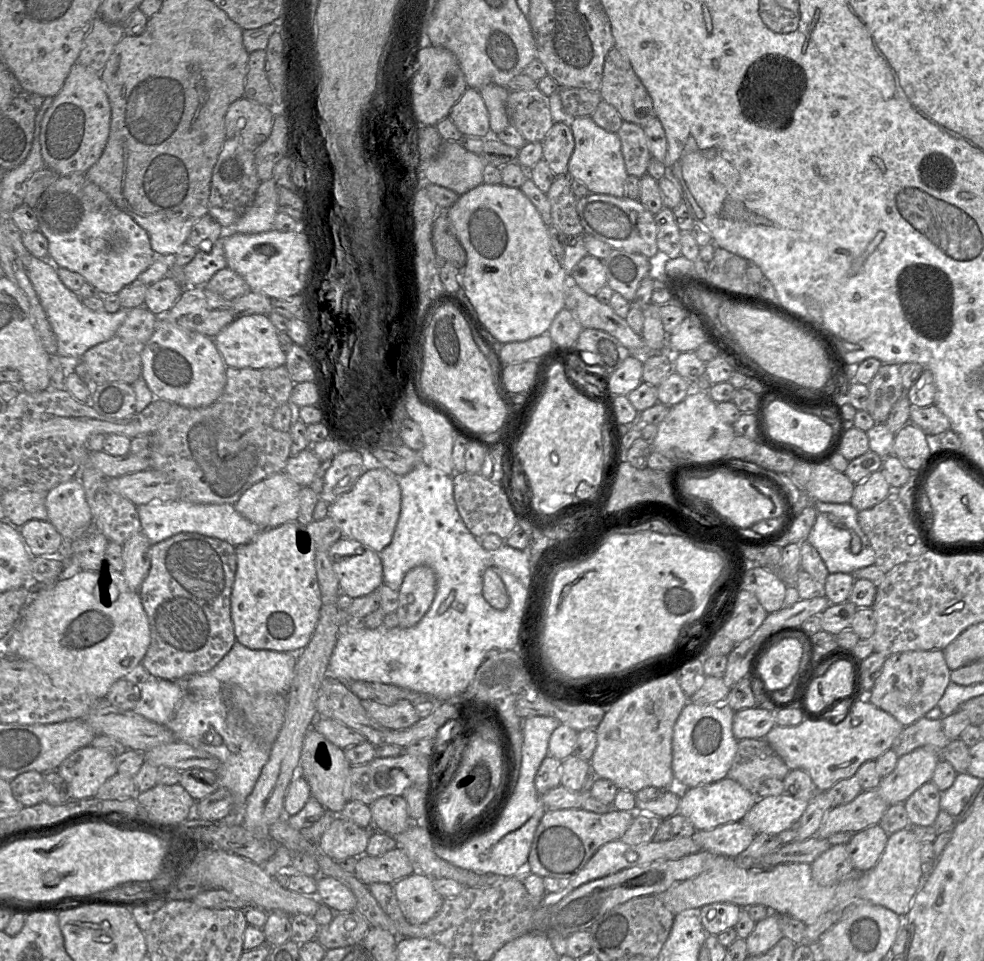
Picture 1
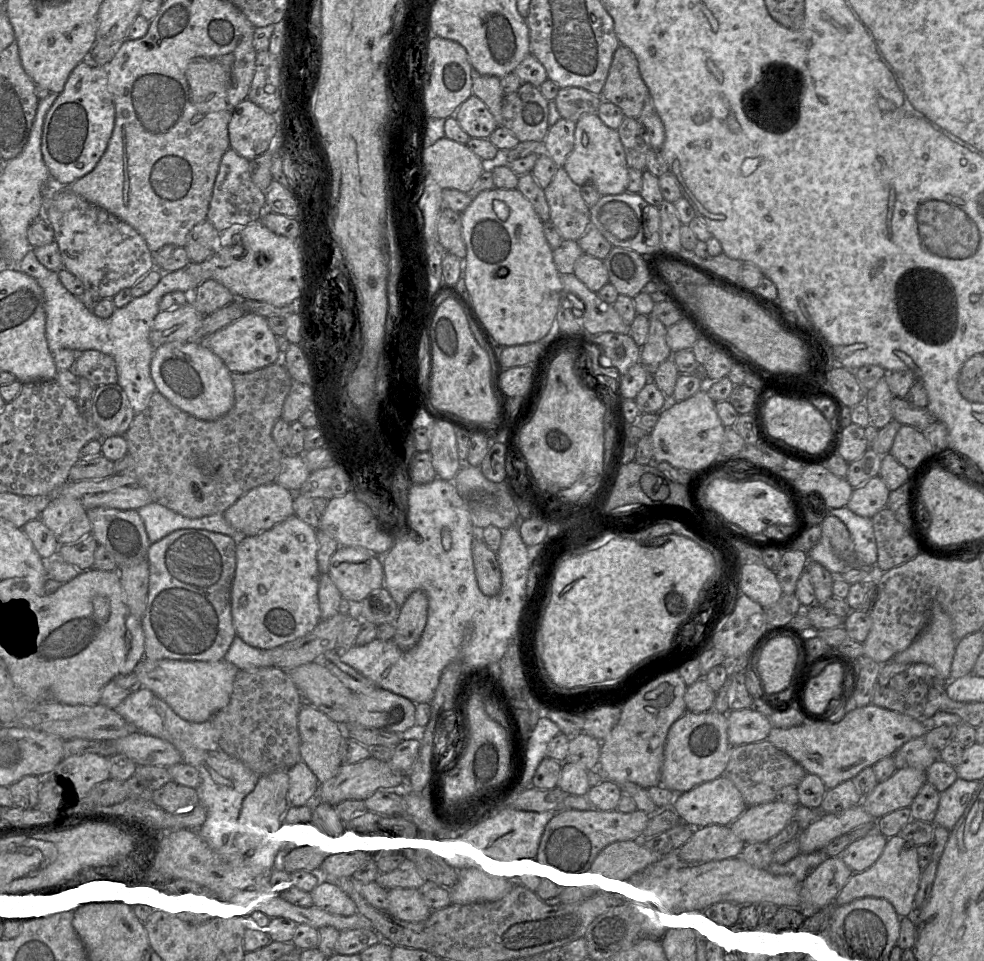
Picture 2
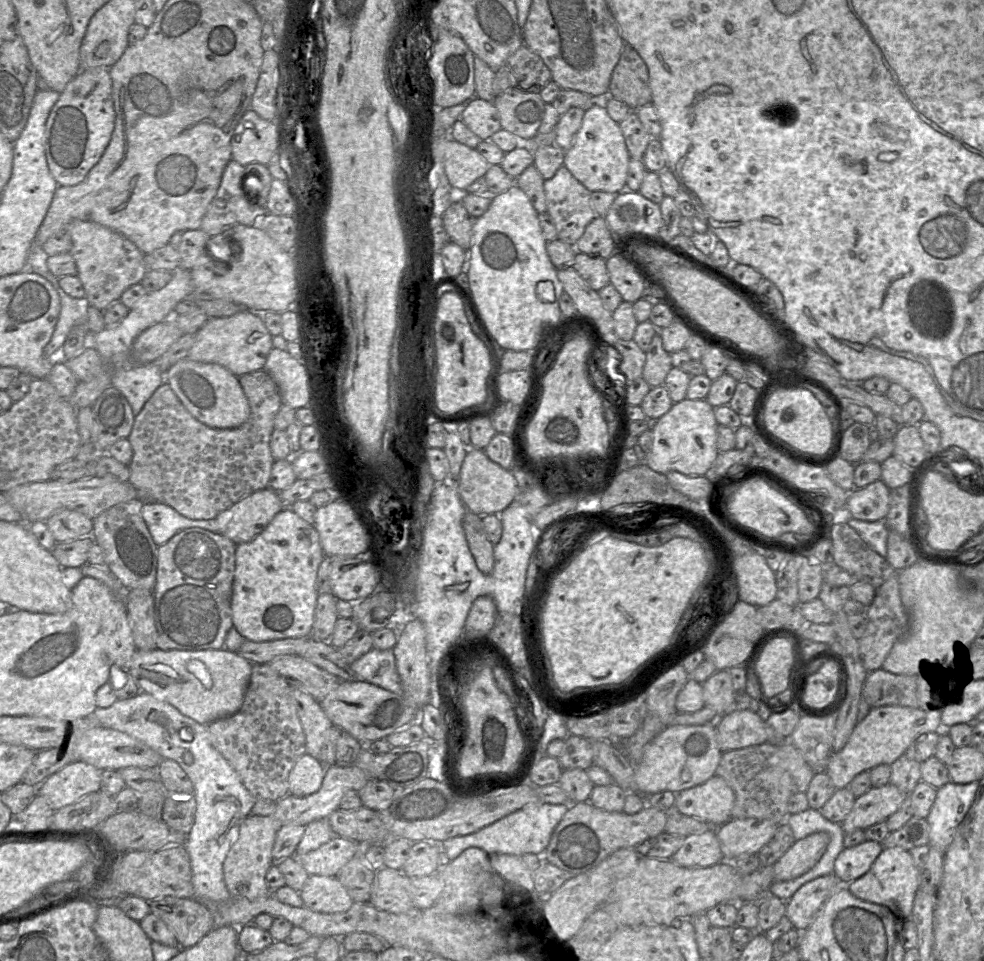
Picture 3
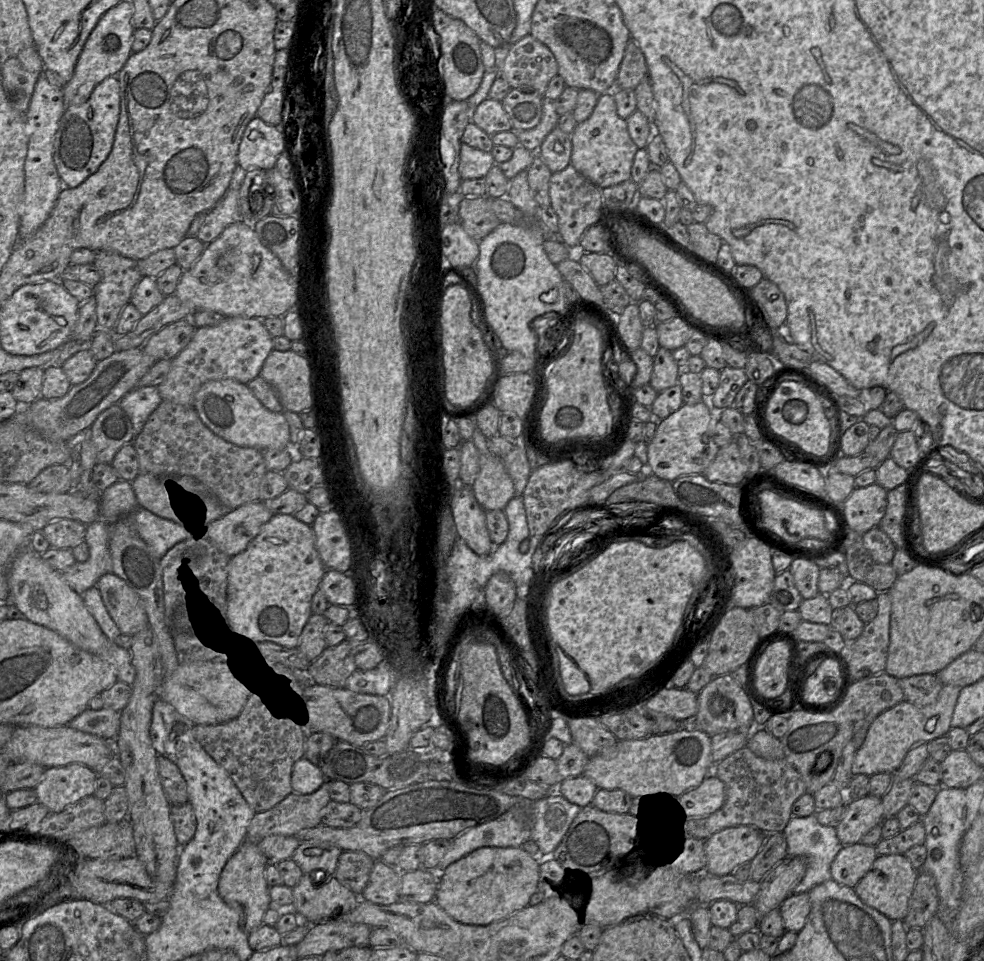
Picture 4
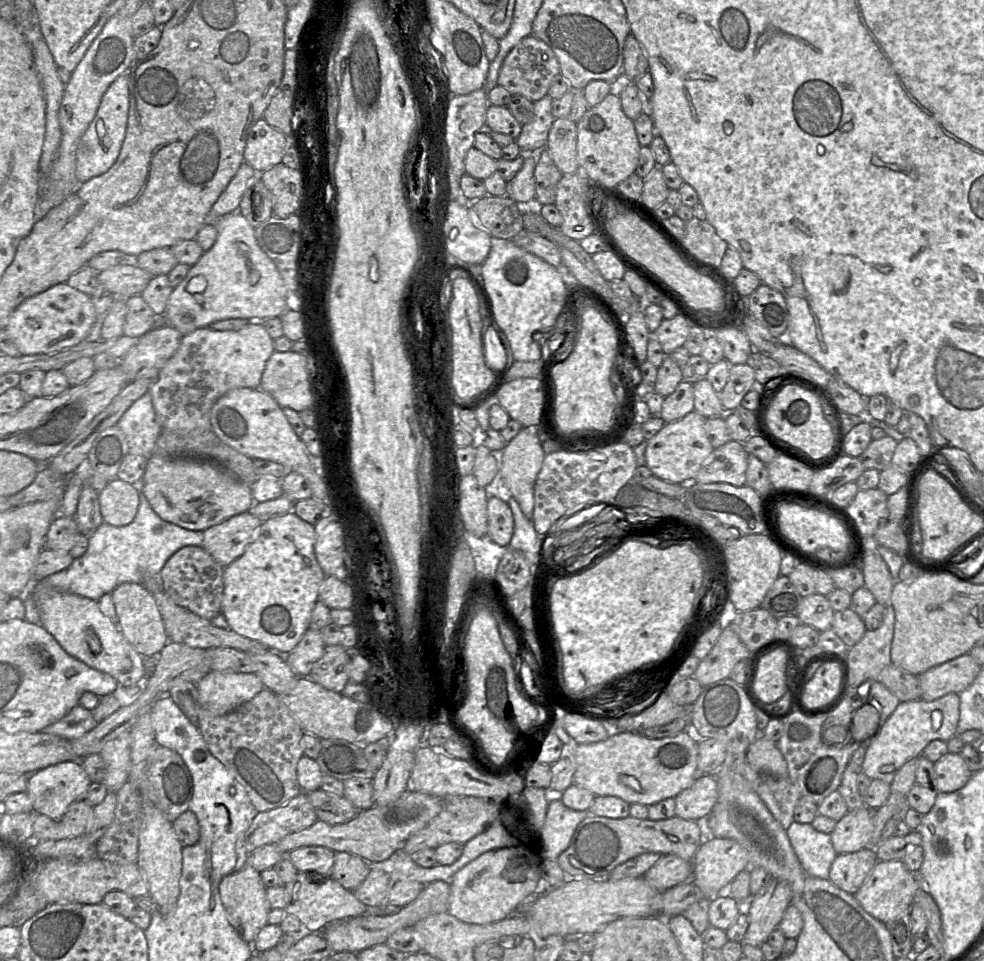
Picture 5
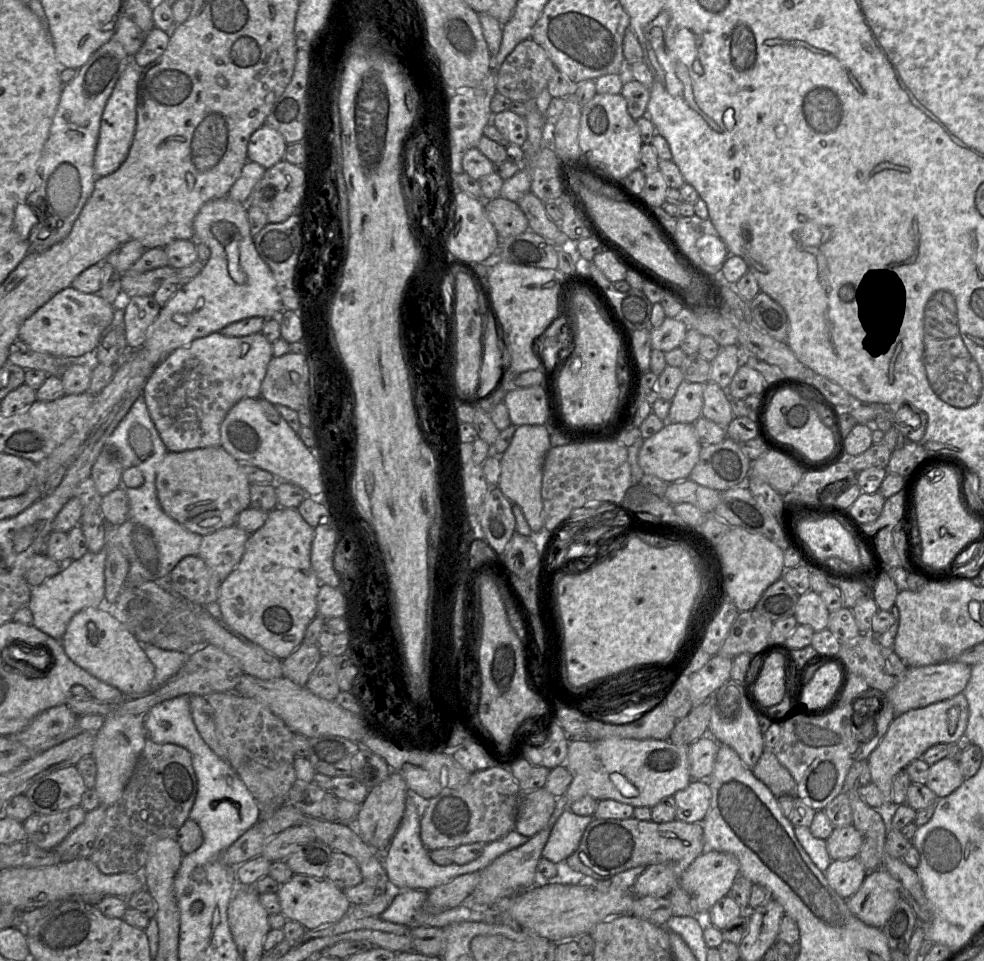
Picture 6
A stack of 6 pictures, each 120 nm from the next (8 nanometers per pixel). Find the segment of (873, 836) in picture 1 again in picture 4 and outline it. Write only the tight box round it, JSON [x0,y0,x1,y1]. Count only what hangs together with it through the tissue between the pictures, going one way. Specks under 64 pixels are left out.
[831,843,877,888]

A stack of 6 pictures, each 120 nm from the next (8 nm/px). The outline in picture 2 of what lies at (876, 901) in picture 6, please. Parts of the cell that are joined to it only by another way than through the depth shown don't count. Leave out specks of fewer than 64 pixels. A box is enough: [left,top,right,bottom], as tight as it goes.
[833,835,921,918]

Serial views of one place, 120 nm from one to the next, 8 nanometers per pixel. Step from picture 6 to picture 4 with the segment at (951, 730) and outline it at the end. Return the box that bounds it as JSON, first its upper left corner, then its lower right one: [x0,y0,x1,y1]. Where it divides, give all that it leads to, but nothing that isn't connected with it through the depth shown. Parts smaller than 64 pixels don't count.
[852,685,960,776]

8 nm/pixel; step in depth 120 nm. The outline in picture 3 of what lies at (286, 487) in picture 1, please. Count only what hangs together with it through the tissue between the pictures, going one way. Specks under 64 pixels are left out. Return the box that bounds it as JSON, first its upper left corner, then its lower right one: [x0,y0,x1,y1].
[215,487,283,544]

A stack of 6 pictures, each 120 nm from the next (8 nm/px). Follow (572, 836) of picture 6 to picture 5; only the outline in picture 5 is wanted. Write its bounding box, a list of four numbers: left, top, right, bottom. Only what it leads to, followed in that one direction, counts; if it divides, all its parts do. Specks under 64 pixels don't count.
[540,798,590,860]

